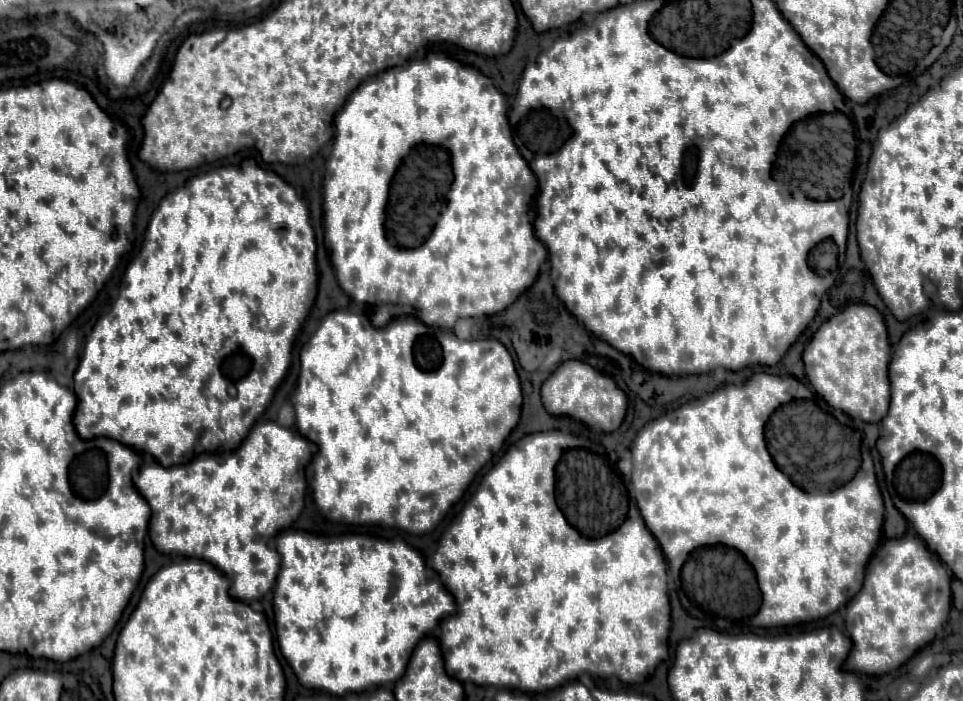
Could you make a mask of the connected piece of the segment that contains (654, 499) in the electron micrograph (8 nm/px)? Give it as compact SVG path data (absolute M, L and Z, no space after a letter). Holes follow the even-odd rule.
M757 373L749 381L723 386L723 389L716 389L706 397L667 412L648 423L635 437L635 503L647 529L663 549L665 559L669 559L669 569L675 573L683 565L681 587L685 595L705 611L725 619L747 619L755 615L751 623L767 629L827 617L855 597L855 593L859 593L865 565L882 537L884 520L883 499L877 487L869 451L861 449L863 461L859 459L859 463L855 463L857 457L845 457L845 473L841 483L847 479L849 481L843 487L831 493L805 493L775 467L763 439L763 425L777 407L795 399L815 397L817 395L802 381ZM729 547L741 551L743 557L753 565L755 573L751 573L751 565L747 565L743 557L735 557Z

